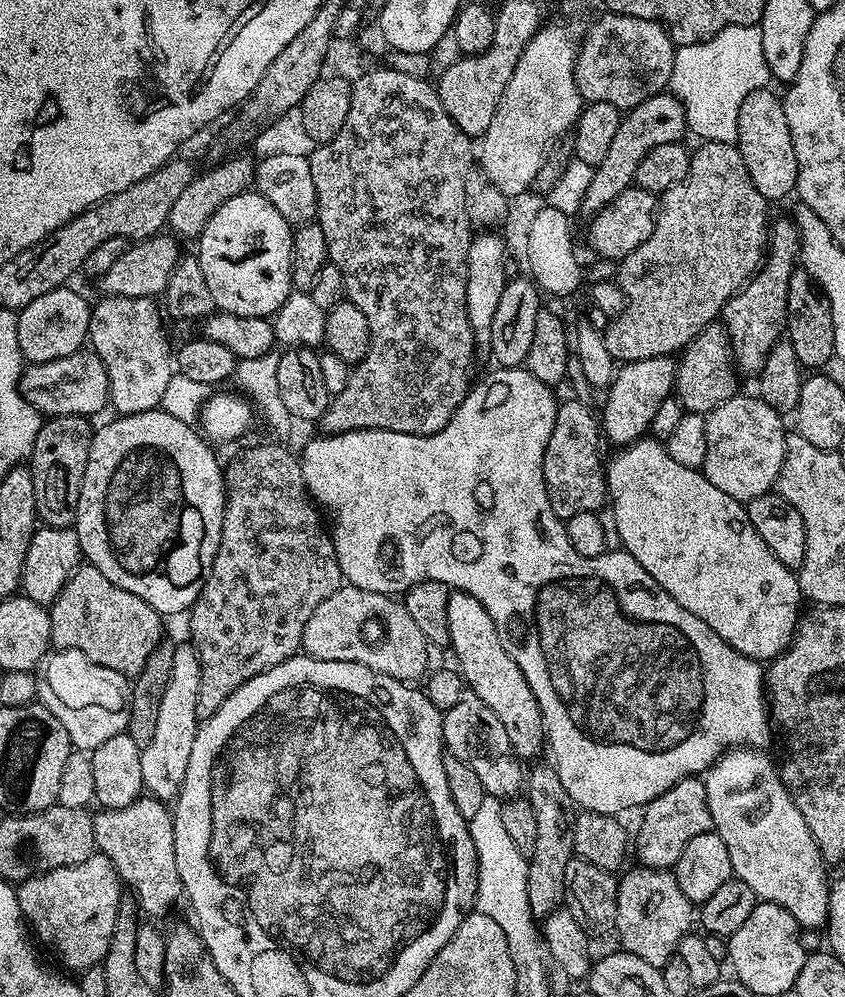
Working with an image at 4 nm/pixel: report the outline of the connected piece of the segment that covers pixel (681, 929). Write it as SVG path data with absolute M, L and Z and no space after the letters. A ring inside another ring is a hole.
M635 867L632 870L627 869L618 880L618 918L614 936L620 939L619 947L623 951L637 955L643 961L650 962L651 966L661 969L666 962L670 962L672 956L677 955L682 938L693 931L694 906L686 898L686 894L682 894L682 886L678 886L676 877L671 871Z

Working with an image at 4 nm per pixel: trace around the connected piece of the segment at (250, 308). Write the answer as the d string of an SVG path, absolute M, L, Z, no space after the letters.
M247 190L238 194L229 201L222 202L222 206L218 206L213 217L206 222L198 237L200 243L200 252L198 251L198 259L202 266L202 274L206 274L206 286L212 295L213 305L219 311L229 312L235 316L245 316L246 318L254 318L255 316L275 317L276 312L286 302L286 298L294 291L292 286L292 238L294 235L293 225L286 222L286 218L282 218L282 214L278 214L278 210L274 210L274 206L270 206L270 202L259 192L255 190Z

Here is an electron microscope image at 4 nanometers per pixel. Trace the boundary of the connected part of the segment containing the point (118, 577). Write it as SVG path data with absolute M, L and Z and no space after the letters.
M153 410L133 416L117 415L115 419L93 431L92 444L88 448L86 474L80 479L78 510L74 527L78 534L83 559L98 570L102 570L102 574L106 574L106 578L110 578L114 586L122 586L122 590L130 590L130 594L138 594L138 598L142 598L142 602L149 604L155 612L165 617L172 616L175 612L187 613L192 603L198 598L206 578L212 572L212 563L218 554L226 499L224 468L216 461L216 456L212 453L213 445L193 425L178 422L174 414L166 414L163 410Z

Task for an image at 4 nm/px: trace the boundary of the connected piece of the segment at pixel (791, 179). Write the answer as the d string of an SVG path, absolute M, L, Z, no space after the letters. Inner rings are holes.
M759 88L751 91L742 100L742 105L738 112L738 134L736 135L736 145L742 154L742 160L746 165L747 173L750 174L751 182L757 187L765 200L775 202L786 195L789 196L795 191L797 184L798 162L794 153L793 138L790 137L789 123L783 106L783 99L772 92L773 89Z

